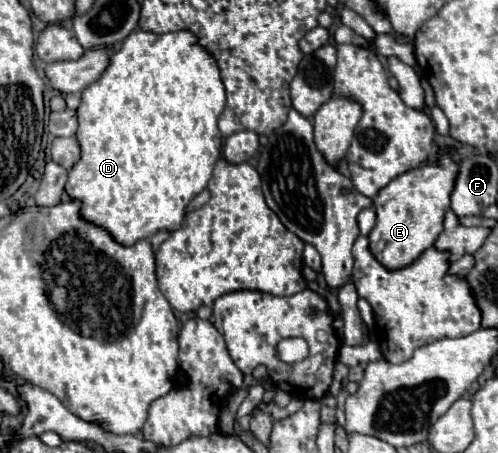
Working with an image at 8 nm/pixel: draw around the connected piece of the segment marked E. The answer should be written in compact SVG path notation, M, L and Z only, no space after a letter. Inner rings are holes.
M446 150L446 154L434 164L408 170L388 184L388 192L386 188L378 192L374 198L376 226L372 228L368 240L370 250L384 268L400 270L412 264L424 250L434 246L438 234L444 228L444 212L450 206L456 170L458 164L452 160L450 150Z

